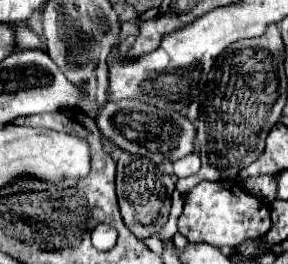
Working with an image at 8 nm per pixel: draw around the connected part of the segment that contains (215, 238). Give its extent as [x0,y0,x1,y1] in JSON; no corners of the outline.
[179,181,271,245]

